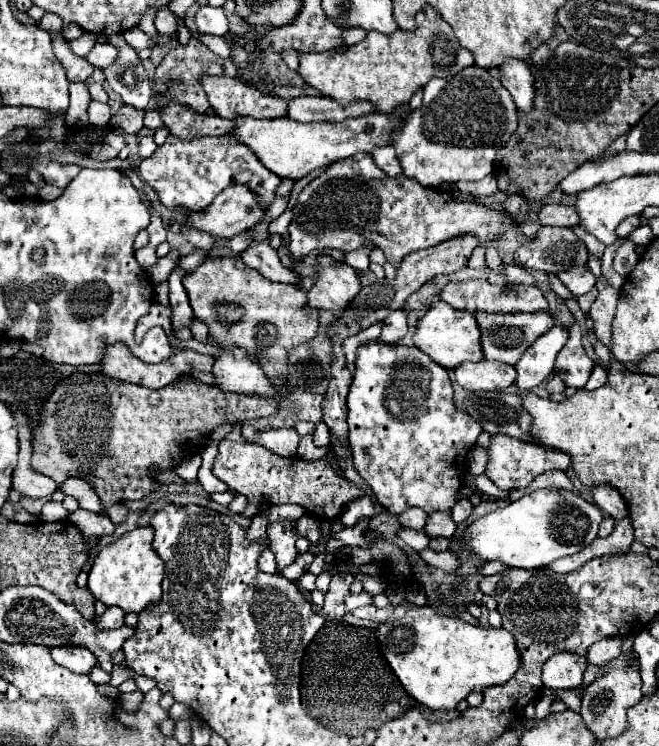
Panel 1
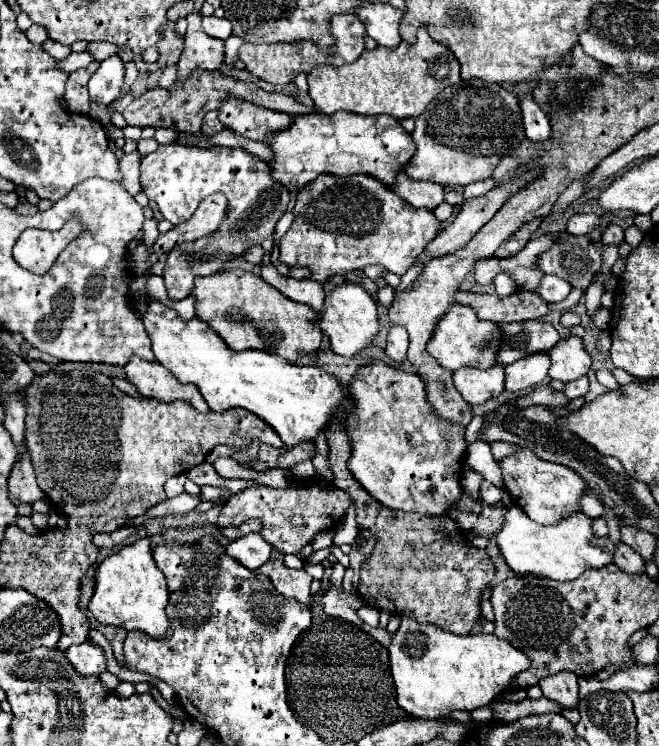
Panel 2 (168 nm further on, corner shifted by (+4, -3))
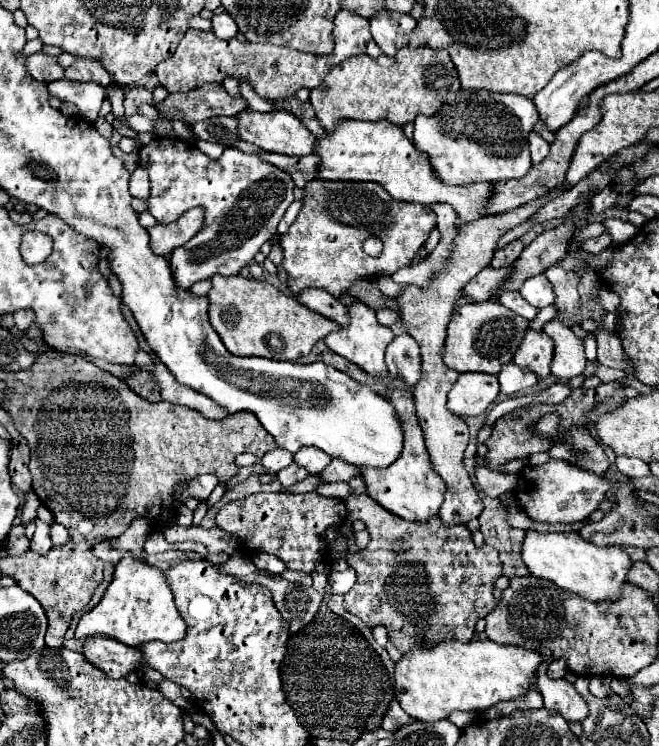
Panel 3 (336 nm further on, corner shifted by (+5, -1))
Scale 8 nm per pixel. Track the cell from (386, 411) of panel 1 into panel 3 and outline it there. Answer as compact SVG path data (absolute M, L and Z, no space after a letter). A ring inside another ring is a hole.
M393 390L387 394L387 400L395 406L395 410L403 422L405 448L403 448L401 456L397 458L397 462L393 462L393 466L385 468L385 470L373 470L373 468L361 470L365 474L367 494L379 506L383 506L387 512L391 512L403 520L425 524L427 520L437 516L441 502L443 502L445 484L441 482L441 478L437 478L437 474L433 474L433 466L429 466L429 454L425 450L425 440L423 440L423 434L419 430L417 418L415 418L413 394L403 392L403 390Z

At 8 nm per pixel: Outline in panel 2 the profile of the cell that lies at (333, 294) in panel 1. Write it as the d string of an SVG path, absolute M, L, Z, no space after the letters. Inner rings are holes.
M342 282L338 284L330 294L324 298L324 310L320 312L318 320L320 328L324 334L328 334L332 350L342 356L354 356L362 348L372 344L372 338L378 334L378 312L376 312L376 302L372 296L354 282Z

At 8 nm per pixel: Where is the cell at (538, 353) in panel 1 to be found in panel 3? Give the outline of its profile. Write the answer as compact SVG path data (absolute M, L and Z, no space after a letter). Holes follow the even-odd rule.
M509 364L509 366L503 366L501 372L499 372L499 384L501 384L501 394L505 396L513 396L521 390L527 390L531 386L535 386L539 382L539 378L525 370L525 368L519 368L515 364Z

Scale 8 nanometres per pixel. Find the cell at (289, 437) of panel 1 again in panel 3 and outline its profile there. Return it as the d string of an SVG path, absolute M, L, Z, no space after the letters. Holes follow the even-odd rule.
M309 446L301 448L293 458L295 458L295 462L297 462L299 466L307 468L309 474L321 474L321 472L327 468L327 464L331 462L331 458L329 458L325 452L317 450L317 448L313 448L313 446L311 446L311 448L309 448Z

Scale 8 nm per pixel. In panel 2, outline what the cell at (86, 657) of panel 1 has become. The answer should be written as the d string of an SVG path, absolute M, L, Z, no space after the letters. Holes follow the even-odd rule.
M88 642L70 646L64 650L64 658L72 664L72 668L80 676L92 676L92 674L102 674L106 670L106 658L100 646L92 646Z

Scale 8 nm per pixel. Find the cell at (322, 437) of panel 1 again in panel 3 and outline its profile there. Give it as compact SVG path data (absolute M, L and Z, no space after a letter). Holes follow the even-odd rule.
M337 458L331 460L331 464L325 468L325 474L321 478L325 482L349 482L351 478L361 476L361 470L355 466L345 466L345 462L337 462Z

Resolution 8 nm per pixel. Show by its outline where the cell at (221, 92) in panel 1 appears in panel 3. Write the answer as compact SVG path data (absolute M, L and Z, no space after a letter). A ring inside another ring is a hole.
M243 110L239 116L239 134L243 140L257 144L259 148L267 150L267 152L277 152L277 154L285 154L285 156L309 156L315 152L315 136L305 128L305 124L295 118L289 112L269 112L269 114L259 114L253 110Z

